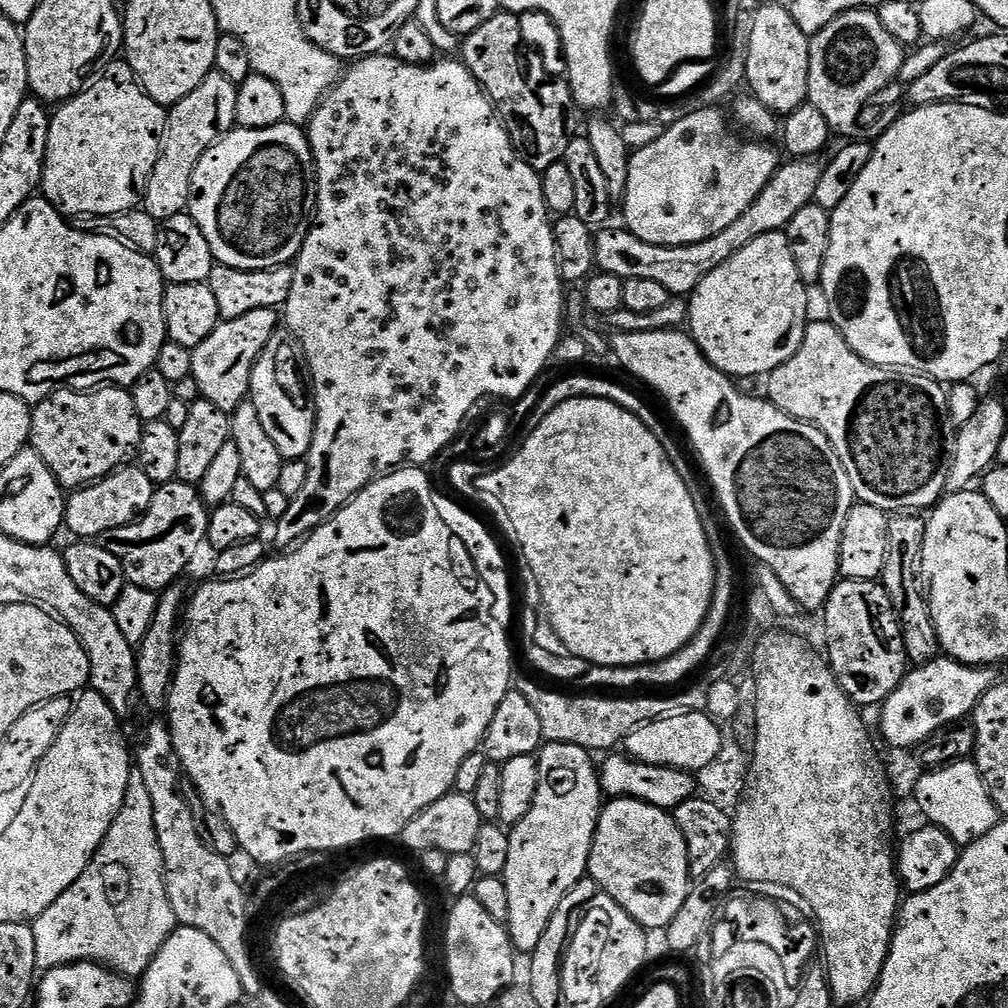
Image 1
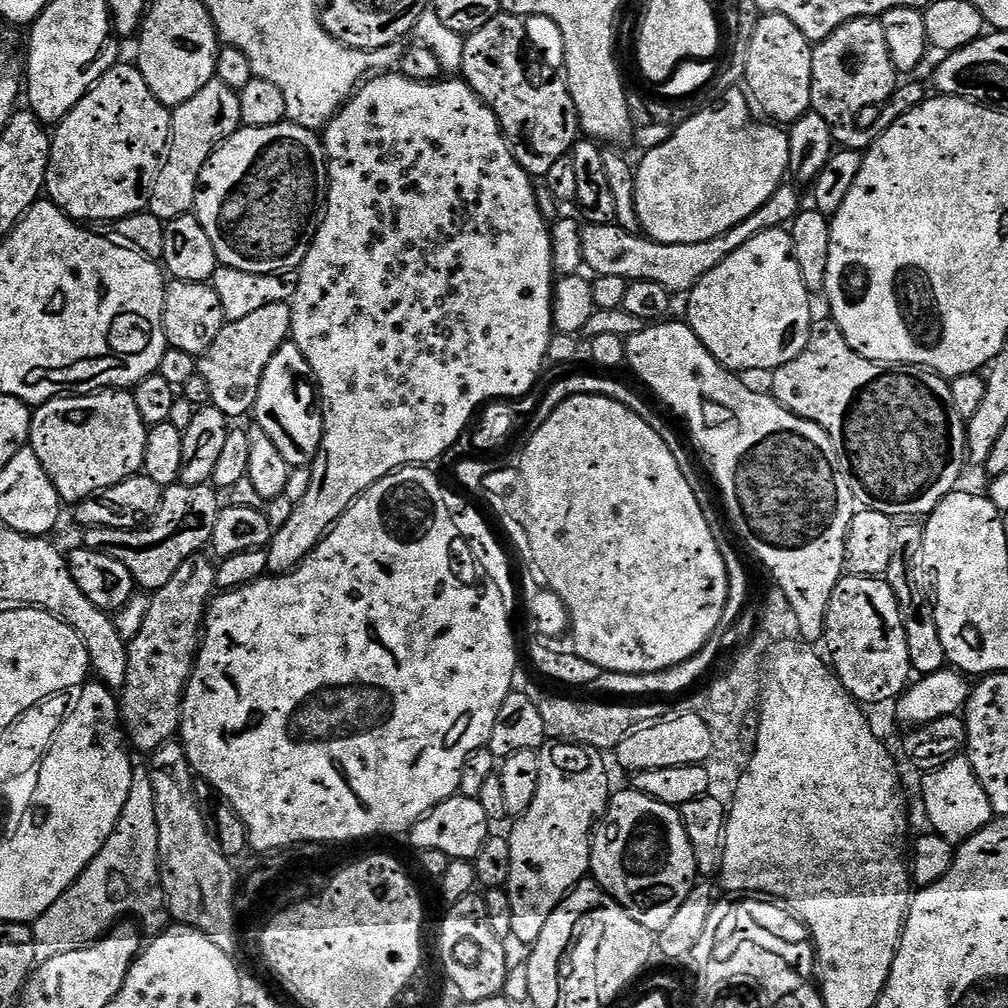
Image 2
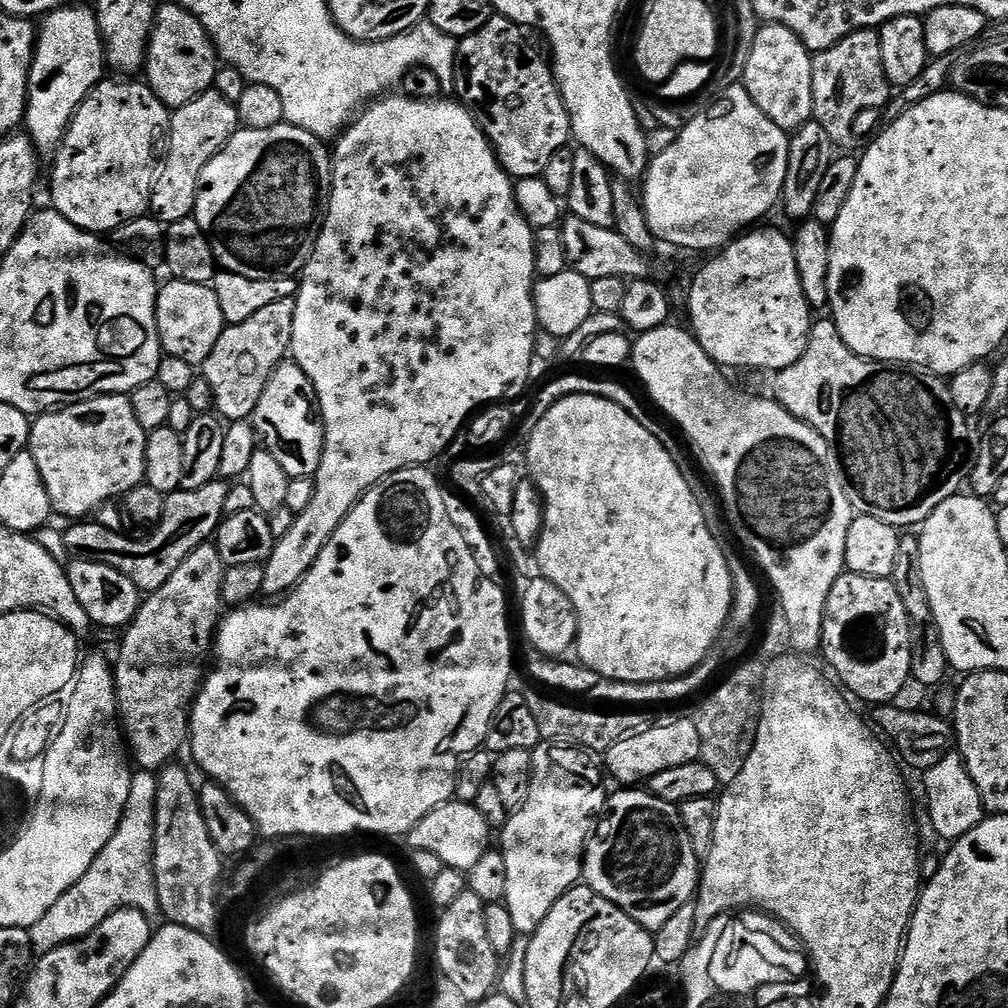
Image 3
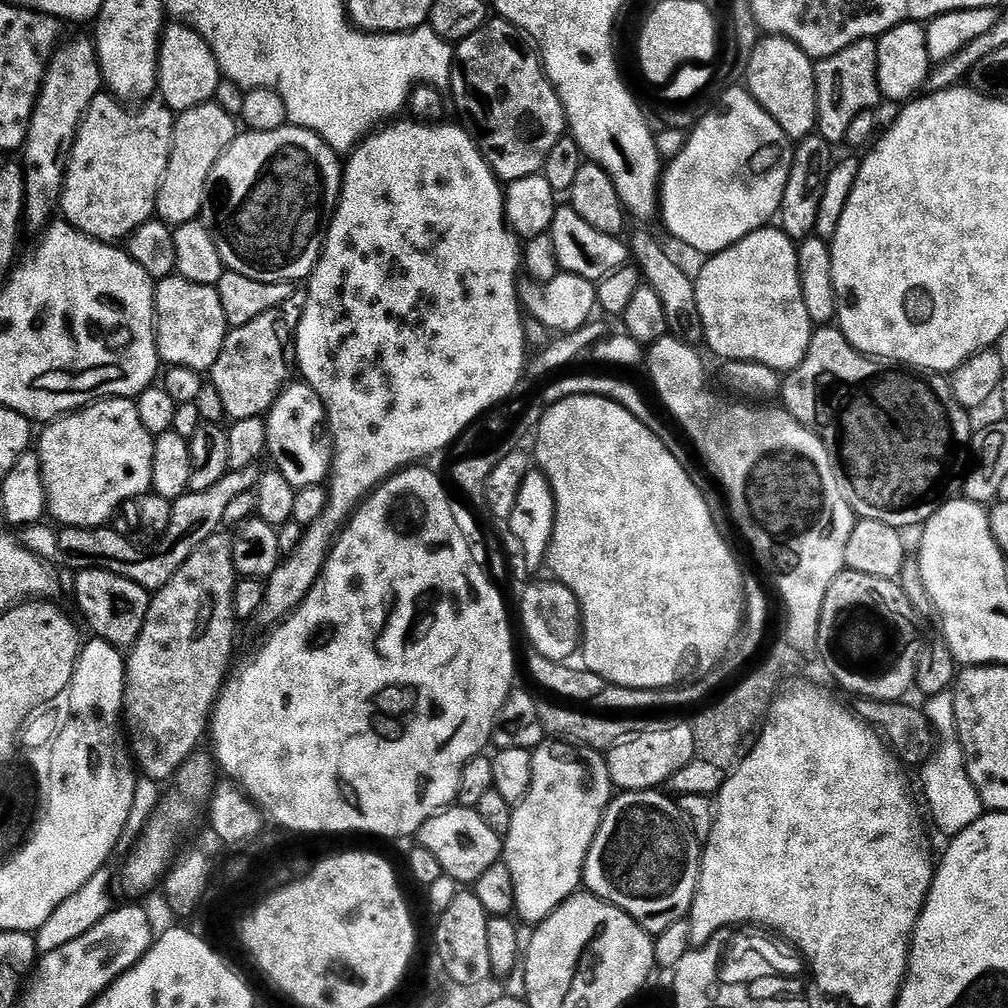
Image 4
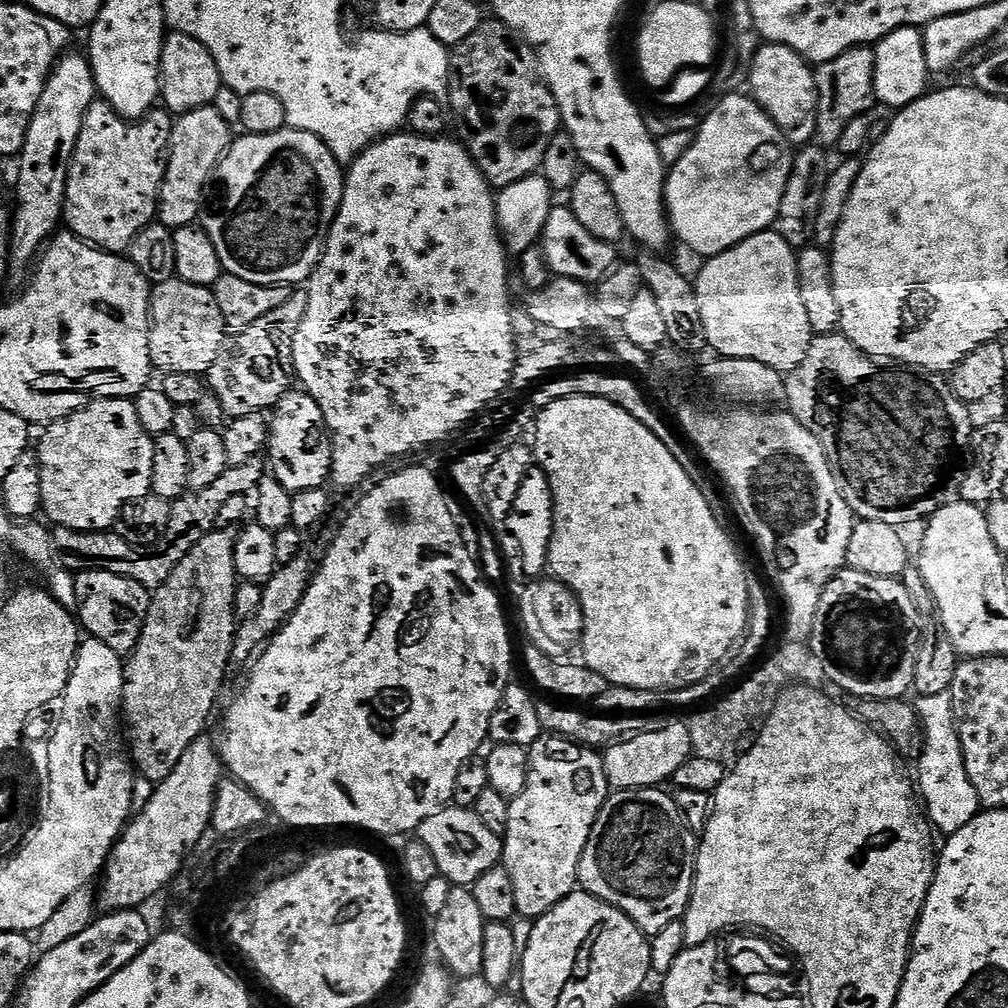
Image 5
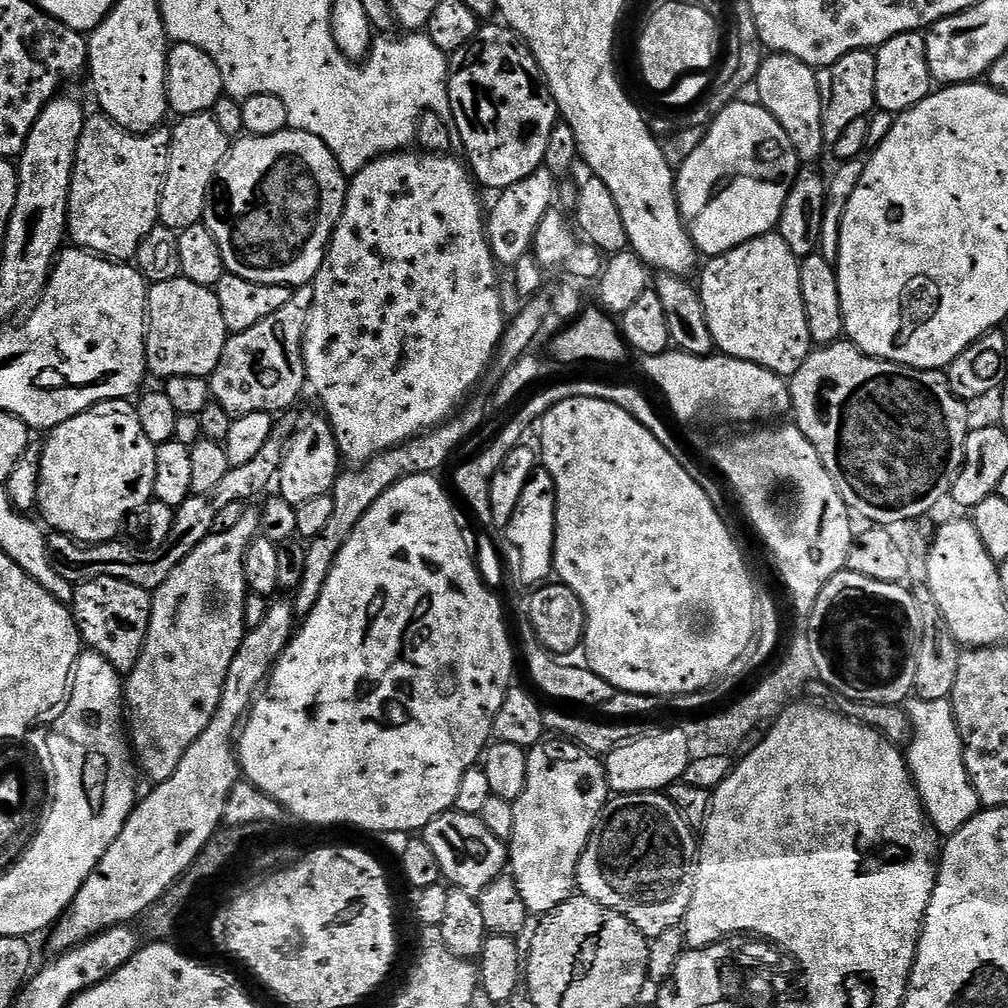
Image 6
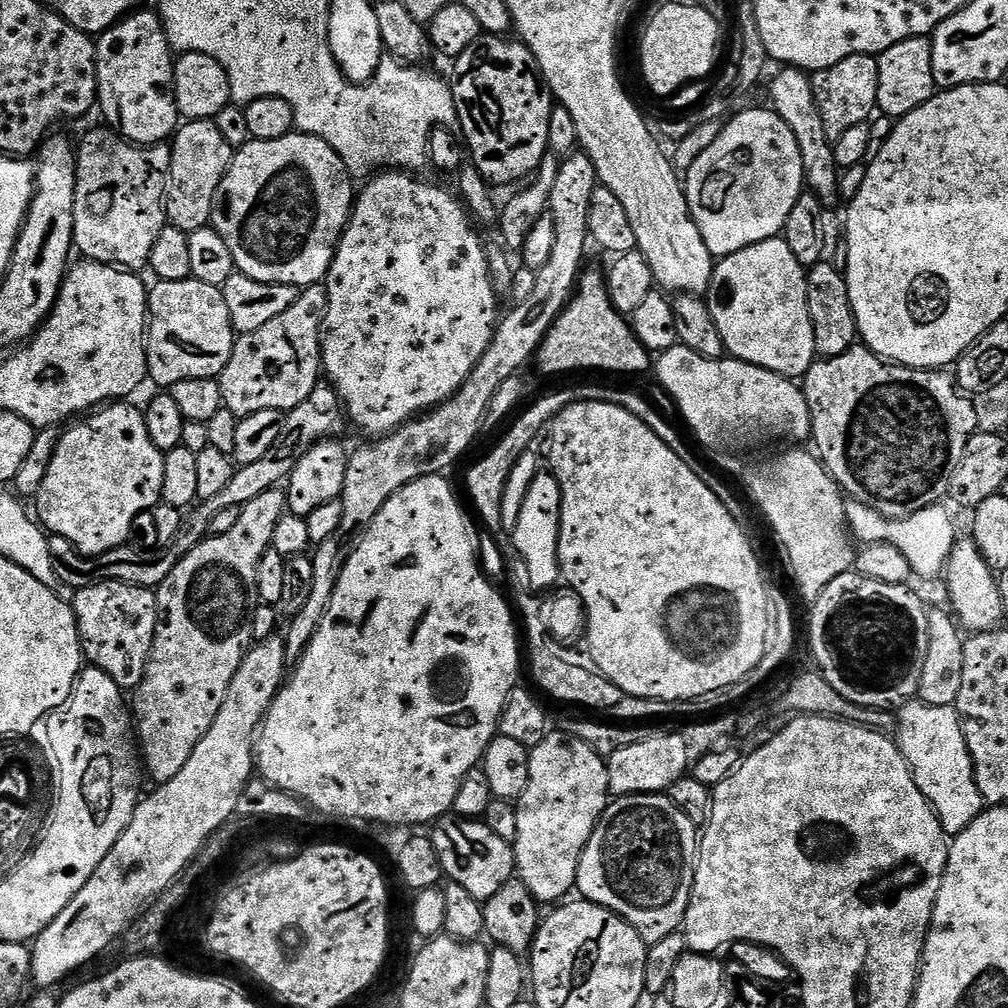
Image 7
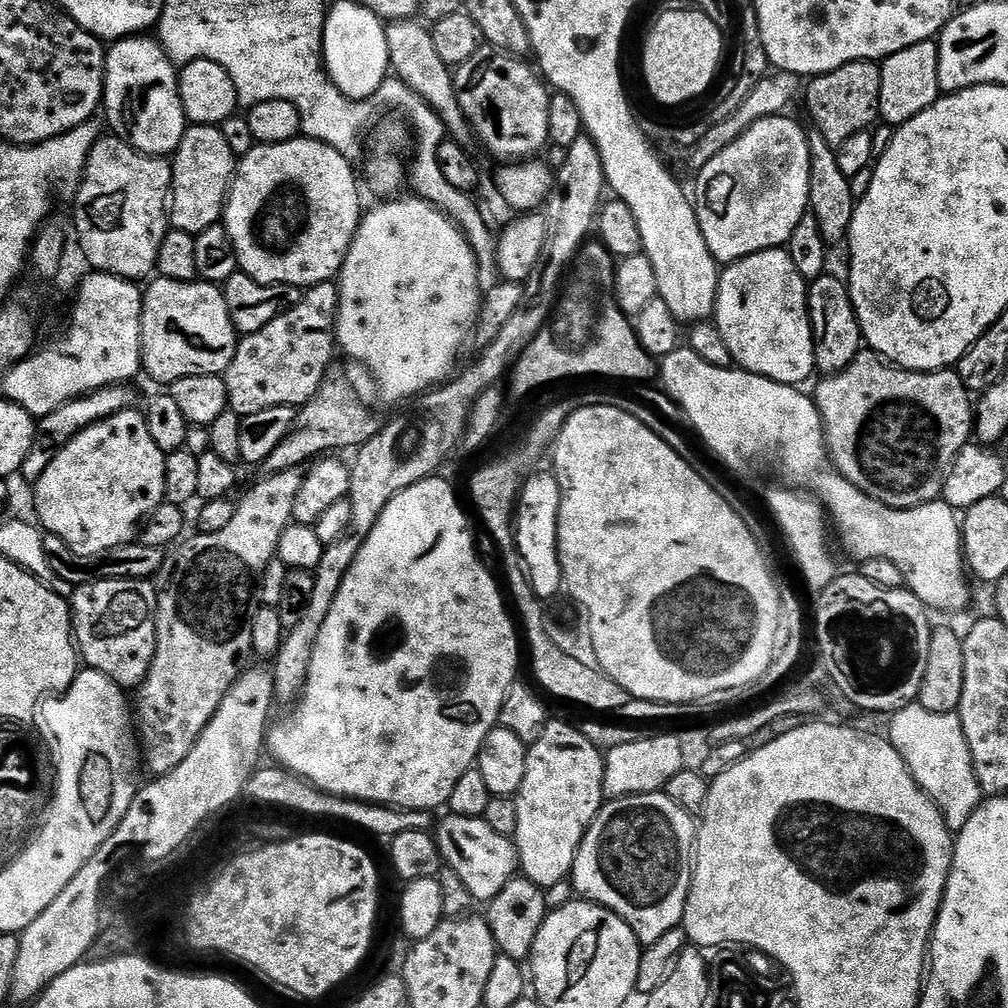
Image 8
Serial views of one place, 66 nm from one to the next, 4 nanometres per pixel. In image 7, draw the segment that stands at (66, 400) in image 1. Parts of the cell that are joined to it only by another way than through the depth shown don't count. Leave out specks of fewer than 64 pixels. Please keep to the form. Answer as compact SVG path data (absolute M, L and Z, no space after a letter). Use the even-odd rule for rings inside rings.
M116 402L101 407L92 415L84 418L89 420L76 422L81 424L73 423L73 428L61 435L50 462L50 470L46 470L46 478L42 478L42 486L34 498L34 516L44 531L66 538L66 542L72 544L82 556L101 556L104 552L123 548L129 543L134 518L161 503L165 458L165 453L159 452L154 442L150 442L150 434L146 434L144 413L139 407L131 408L128 402Z

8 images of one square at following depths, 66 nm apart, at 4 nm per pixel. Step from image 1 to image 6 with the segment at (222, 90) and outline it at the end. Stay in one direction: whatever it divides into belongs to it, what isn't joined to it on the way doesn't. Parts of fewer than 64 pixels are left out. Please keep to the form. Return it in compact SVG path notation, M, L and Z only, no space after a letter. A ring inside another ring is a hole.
M207 112L185 116L175 122L176 128L171 129L172 144L168 147L168 173L164 179L164 192L160 195L159 223L180 233L183 228L203 221L208 194L216 182L216 172L228 157L230 137L222 134L218 122L214 122Z

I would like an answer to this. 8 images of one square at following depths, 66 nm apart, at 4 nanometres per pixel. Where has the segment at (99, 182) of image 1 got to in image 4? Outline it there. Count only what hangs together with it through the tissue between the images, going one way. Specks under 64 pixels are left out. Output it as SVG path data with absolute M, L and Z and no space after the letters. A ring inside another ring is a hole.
M101 94L90 102L80 120L80 128L68 151L64 170L64 188L60 191L59 211L63 219L80 232L105 242L120 242L131 235L138 226L153 219L156 195L172 149L174 113L167 104L152 98L141 108L127 108L115 95Z

